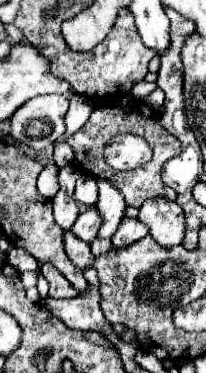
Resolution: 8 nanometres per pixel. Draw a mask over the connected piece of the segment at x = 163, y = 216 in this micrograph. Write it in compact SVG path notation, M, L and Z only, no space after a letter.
M151 198L145 200L139 208L139 220L147 224L149 234L155 236L155 242L169 248L183 242L183 230L185 230L185 216L183 208L177 202Z

